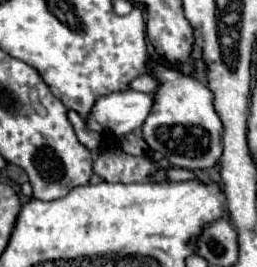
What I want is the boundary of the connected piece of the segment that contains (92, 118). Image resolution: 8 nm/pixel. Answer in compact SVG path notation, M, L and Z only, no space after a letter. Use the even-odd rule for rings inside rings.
M125 90L101 96L95 100L85 126L93 132L109 130L113 136L135 132L147 118L151 106L151 94Z

